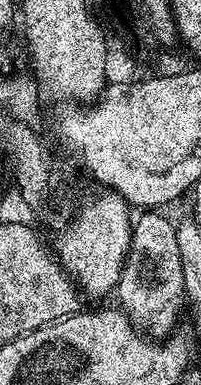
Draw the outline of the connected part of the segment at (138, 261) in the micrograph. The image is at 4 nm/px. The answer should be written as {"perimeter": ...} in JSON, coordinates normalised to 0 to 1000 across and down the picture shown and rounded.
{"perimeter":[[[731,543],[652,592],[652,655],[612,683],[592,722],[587,795],[657,844],[716,870],[806,886],[876,857],[891,816],[920,808],[920,730],[900,709],[900,657],[881,647],[876,582],[846,579],[791,543]]]}

